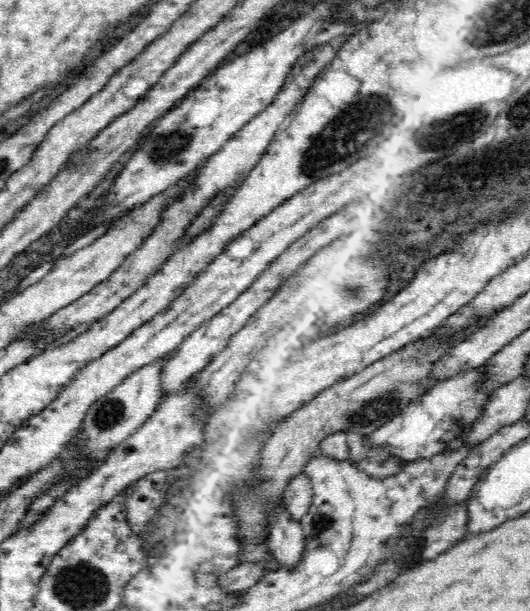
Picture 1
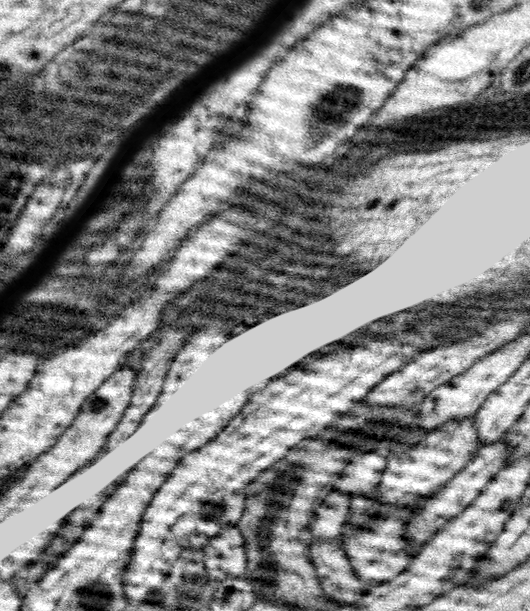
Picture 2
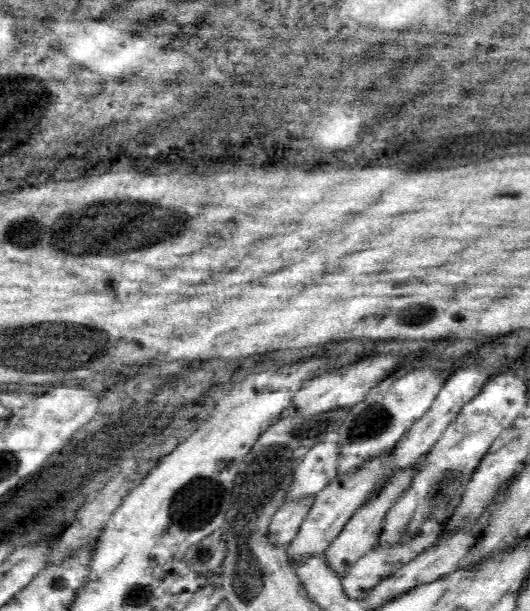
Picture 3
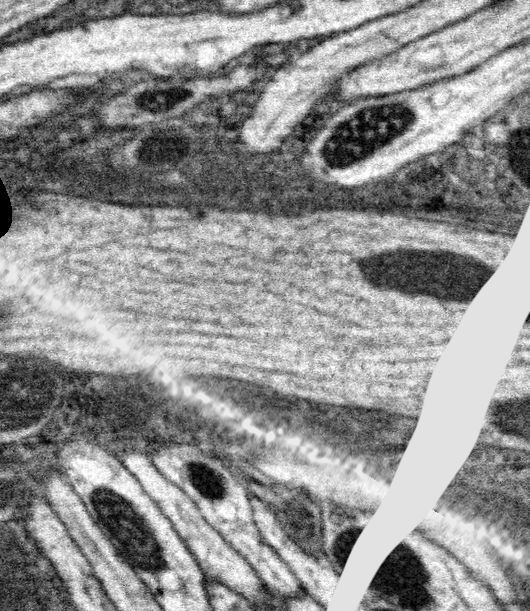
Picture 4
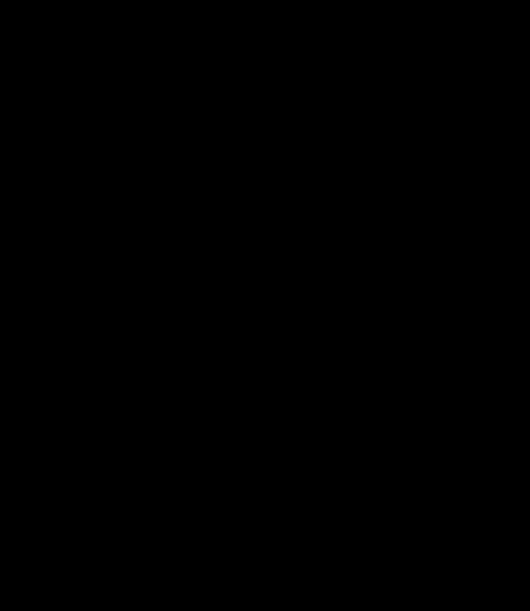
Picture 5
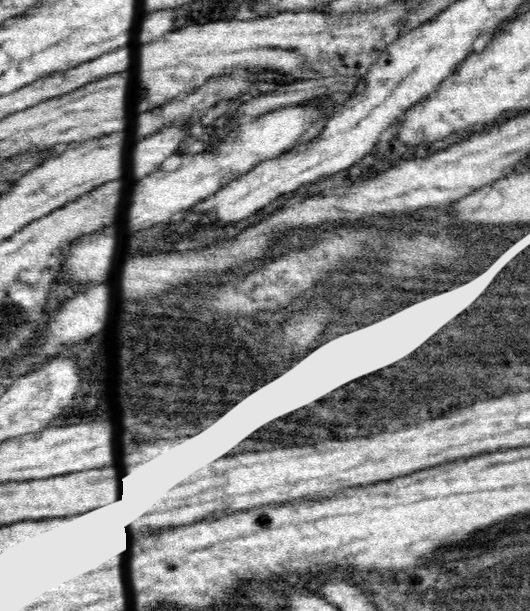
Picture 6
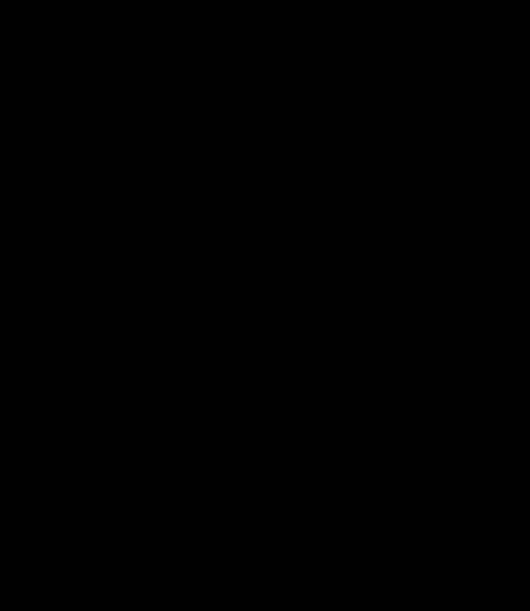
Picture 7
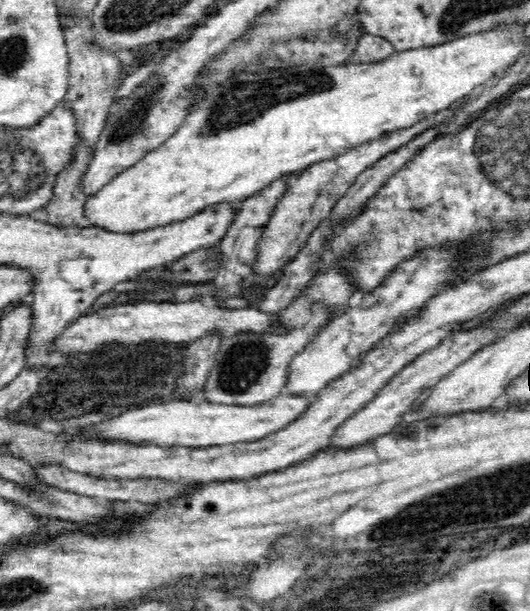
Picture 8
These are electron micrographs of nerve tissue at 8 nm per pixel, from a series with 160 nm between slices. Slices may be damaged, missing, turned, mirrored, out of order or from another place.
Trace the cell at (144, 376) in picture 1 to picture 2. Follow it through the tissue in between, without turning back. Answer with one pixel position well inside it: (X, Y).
(98, 415)

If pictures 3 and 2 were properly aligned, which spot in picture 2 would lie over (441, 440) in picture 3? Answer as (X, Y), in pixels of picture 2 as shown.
(475, 462)

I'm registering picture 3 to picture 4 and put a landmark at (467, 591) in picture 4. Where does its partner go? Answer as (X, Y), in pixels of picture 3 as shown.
(130, 517)

